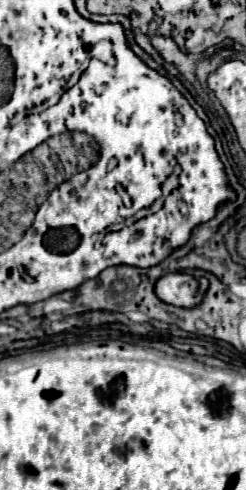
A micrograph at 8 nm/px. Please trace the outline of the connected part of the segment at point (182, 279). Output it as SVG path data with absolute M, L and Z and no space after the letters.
M164 274L154 284L154 292L162 302L182 308L190 308L196 302L200 302L206 288L208 288L206 278L202 278L200 286L200 280L188 274Z

